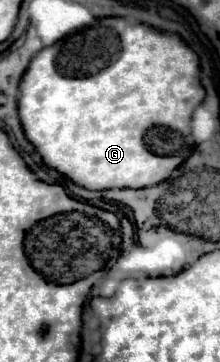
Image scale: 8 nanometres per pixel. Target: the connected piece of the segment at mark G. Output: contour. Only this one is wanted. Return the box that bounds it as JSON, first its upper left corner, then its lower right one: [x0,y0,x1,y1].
[18,18,204,190]

